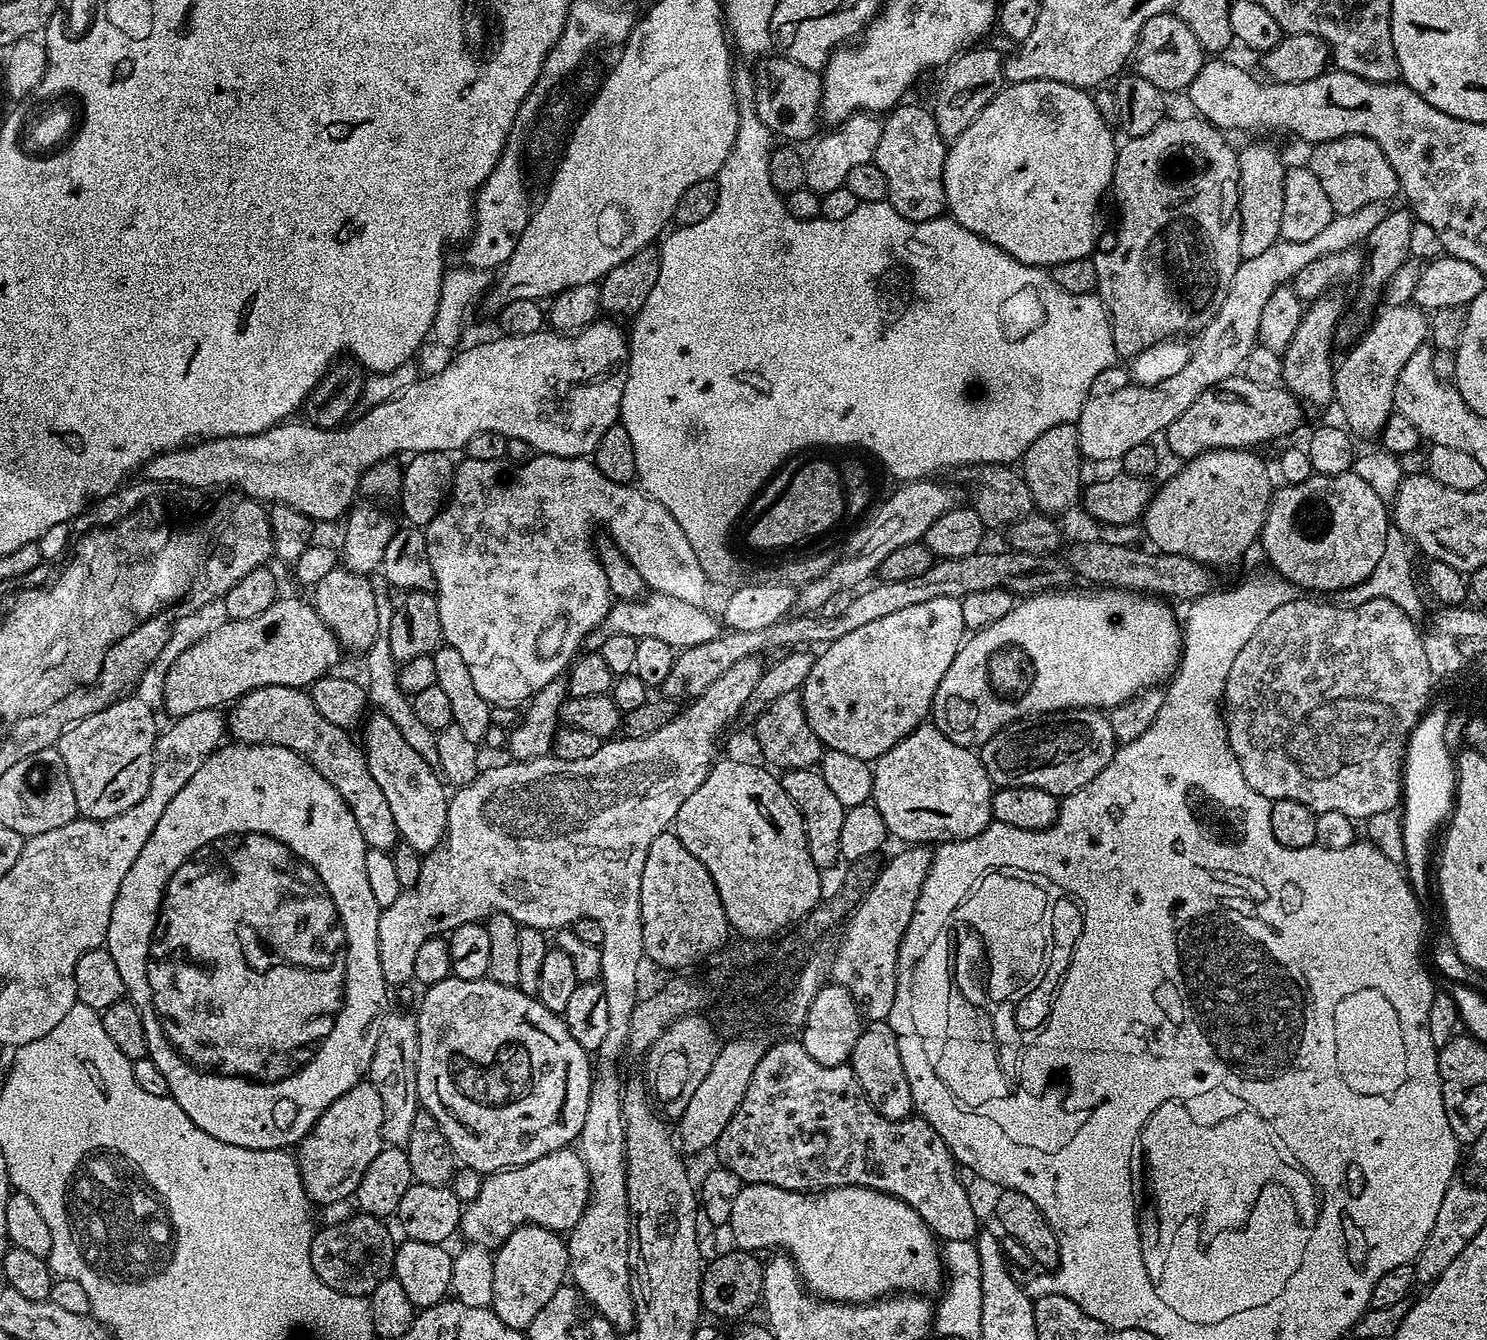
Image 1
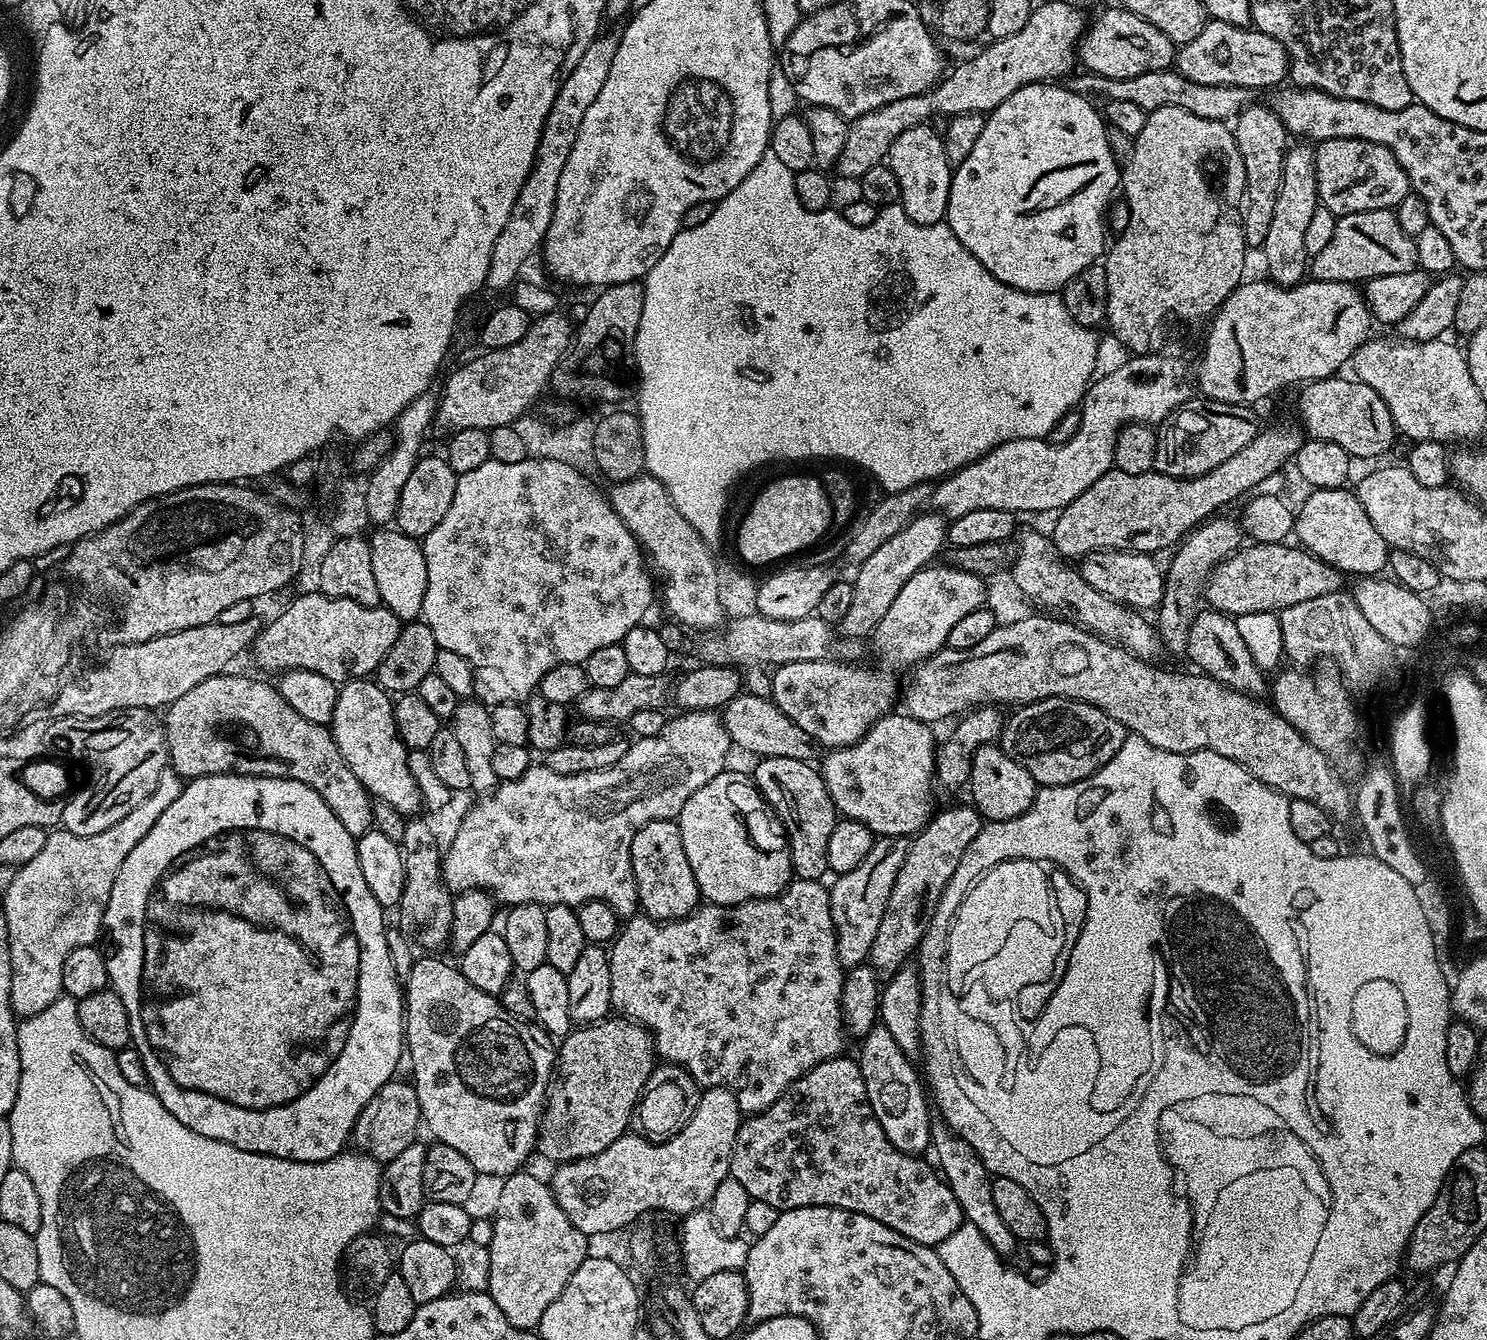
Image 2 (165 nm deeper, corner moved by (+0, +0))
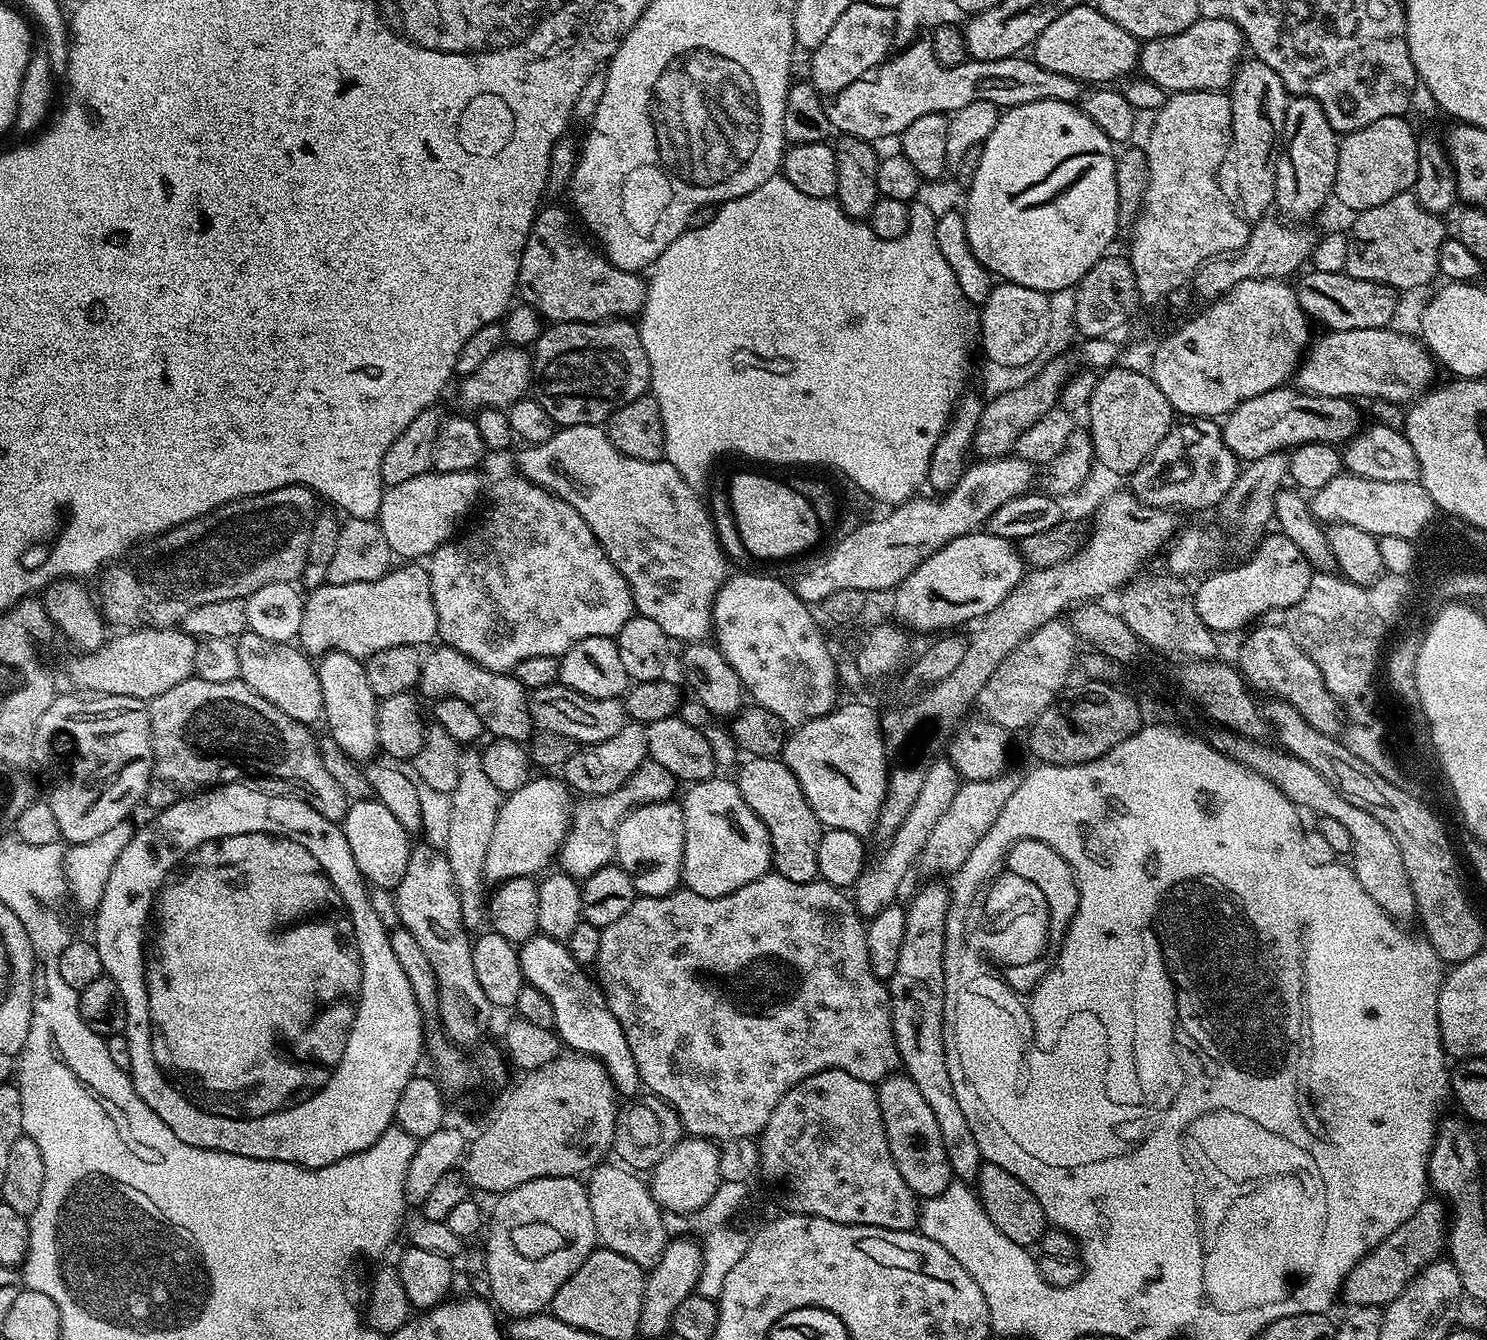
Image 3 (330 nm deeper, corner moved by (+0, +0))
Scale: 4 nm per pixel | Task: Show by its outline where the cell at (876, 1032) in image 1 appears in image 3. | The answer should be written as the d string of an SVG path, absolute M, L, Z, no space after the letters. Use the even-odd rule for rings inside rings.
M893 1074L880 1081L876 1097L894 1166L898 1166L898 1174L906 1178L906 1186L910 1186L918 1198L942 1194L954 1179L952 1167L946 1158L946 1146L942 1146L942 1130L938 1130L938 1122L918 1086L914 1086L909 1076Z

